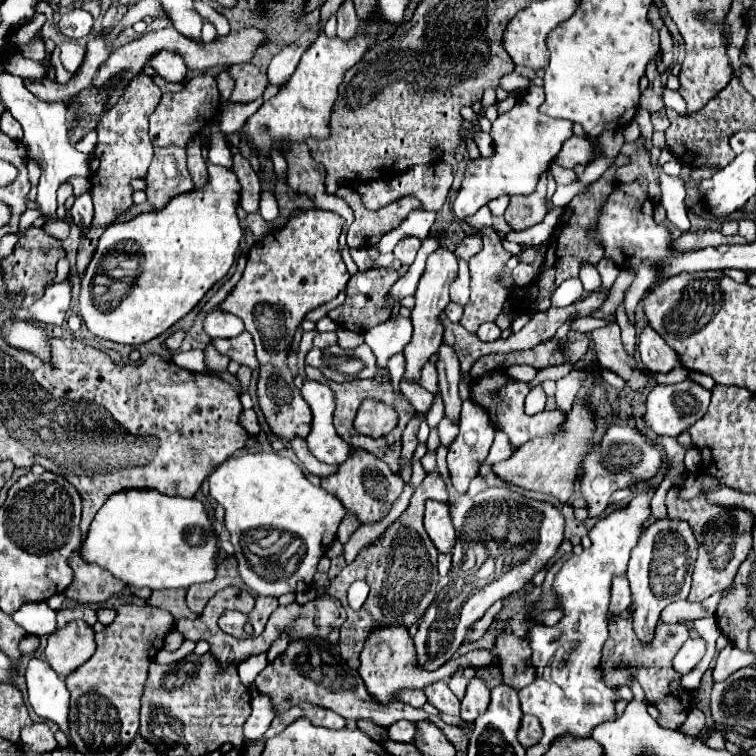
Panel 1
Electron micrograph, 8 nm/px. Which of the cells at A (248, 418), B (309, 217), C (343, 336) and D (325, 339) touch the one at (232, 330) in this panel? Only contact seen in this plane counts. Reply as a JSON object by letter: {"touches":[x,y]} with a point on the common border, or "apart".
{"A":"apart","B":{"touches":[234,315]},"C":"apart","D":"apart"}

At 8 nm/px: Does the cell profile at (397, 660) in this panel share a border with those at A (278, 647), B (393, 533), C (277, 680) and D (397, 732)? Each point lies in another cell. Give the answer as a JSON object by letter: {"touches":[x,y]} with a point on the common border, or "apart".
{"A":"apart","B":{"touches":[377,628]},"C":{"touches":[369,693]},"D":"apart"}

